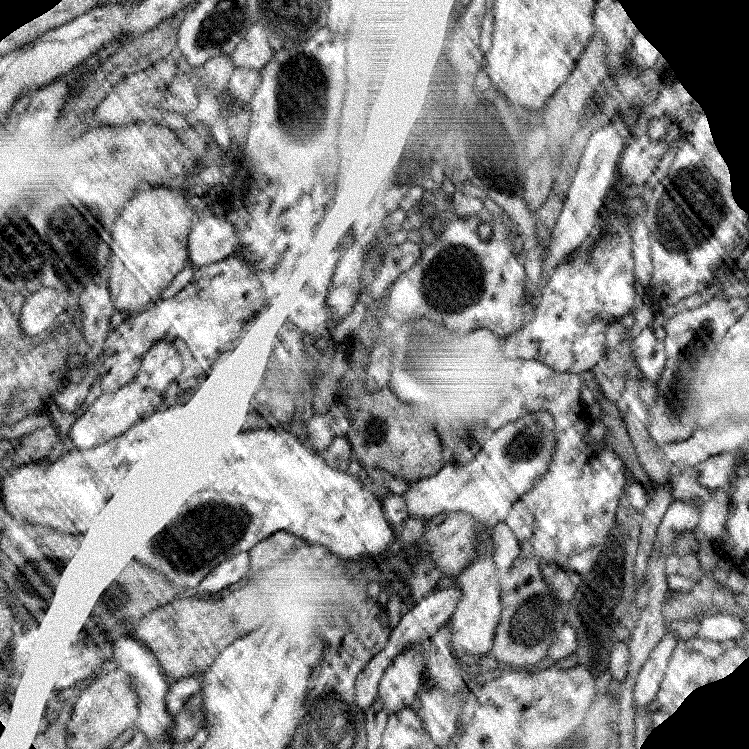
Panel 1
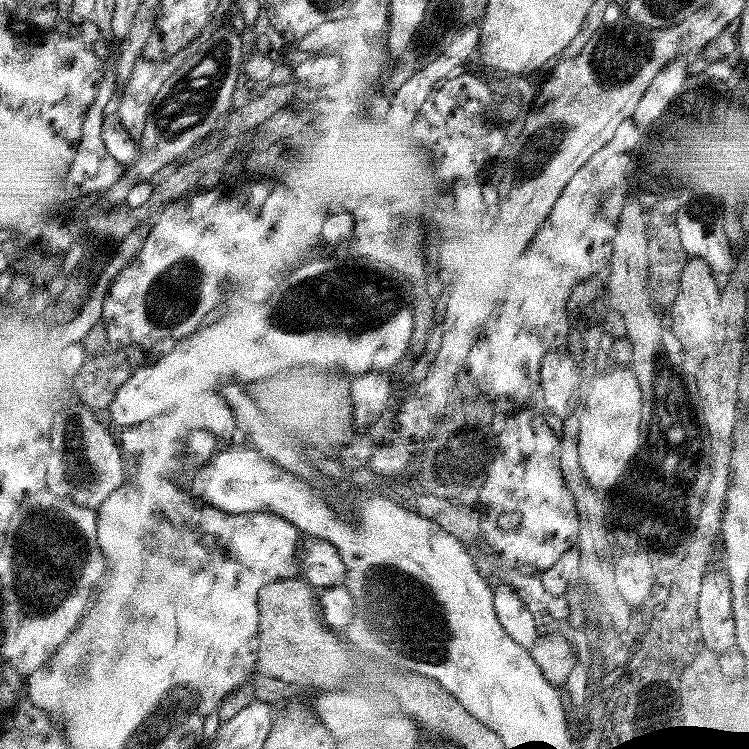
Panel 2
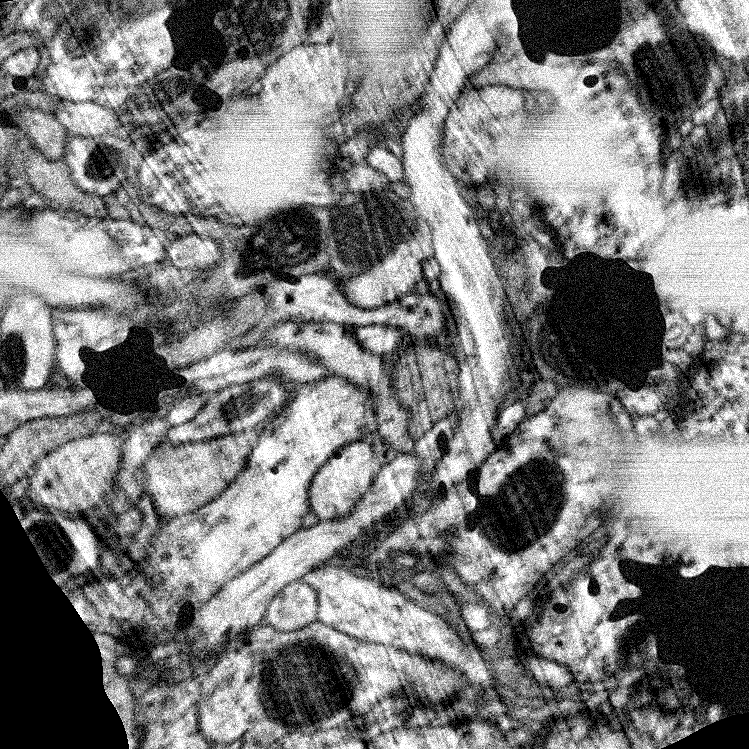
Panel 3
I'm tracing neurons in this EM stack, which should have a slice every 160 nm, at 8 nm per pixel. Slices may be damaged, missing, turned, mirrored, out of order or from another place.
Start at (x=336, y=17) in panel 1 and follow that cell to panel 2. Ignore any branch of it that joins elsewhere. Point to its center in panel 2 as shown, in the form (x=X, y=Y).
(x=668, y=82)

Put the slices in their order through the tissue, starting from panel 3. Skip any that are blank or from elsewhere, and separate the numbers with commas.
3, 2, 1

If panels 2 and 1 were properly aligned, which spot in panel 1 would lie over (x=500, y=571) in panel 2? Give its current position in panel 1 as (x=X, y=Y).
(x=127, y=405)

